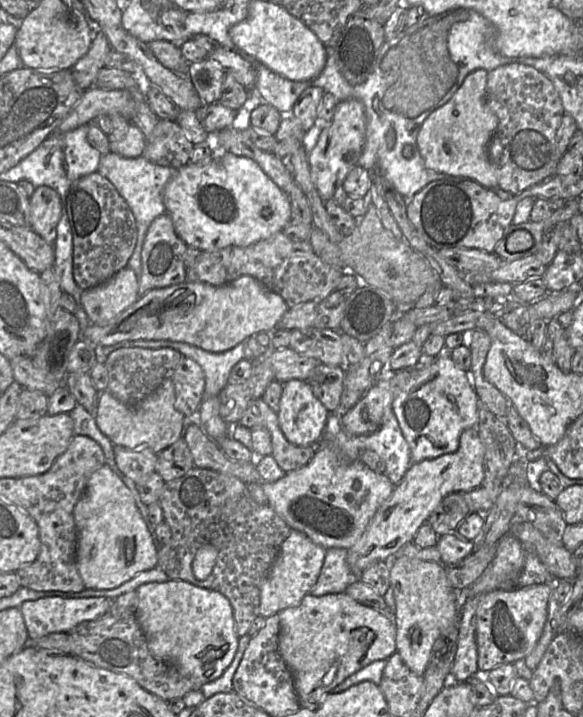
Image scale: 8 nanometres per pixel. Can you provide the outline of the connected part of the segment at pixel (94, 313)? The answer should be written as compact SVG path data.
M124 267L107 281L83 290L81 302L91 324L107 324L139 298L135 272Z

